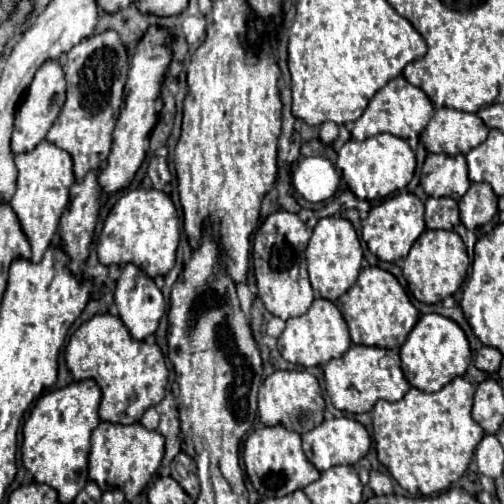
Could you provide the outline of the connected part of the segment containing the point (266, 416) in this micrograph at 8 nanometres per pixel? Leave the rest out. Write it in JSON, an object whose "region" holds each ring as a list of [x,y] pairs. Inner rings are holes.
{"region":[[[278,370],[270,374],[258,392],[258,416],[266,426],[284,424],[286,428],[306,434],[324,420],[324,398],[316,376],[306,370]]]}

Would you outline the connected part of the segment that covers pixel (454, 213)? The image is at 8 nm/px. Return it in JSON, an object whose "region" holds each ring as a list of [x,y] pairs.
{"region":[[[428,198],[426,200],[426,228],[452,230],[460,224],[458,202],[452,198]]]}

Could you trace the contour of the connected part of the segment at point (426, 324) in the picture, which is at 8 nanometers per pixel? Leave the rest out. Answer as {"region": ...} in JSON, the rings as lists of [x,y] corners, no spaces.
{"region":[[[424,314],[410,332],[410,336],[406,338],[406,342],[402,344],[400,358],[402,358],[402,372],[414,388],[422,392],[438,392],[452,378],[464,376],[472,360],[472,352],[464,330],[454,320],[440,314]]]}

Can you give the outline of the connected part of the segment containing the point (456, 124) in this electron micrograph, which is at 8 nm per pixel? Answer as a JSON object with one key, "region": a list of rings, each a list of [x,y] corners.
{"region":[[[438,108],[426,130],[420,134],[422,144],[434,154],[468,154],[488,136],[488,126],[470,112]]]}

